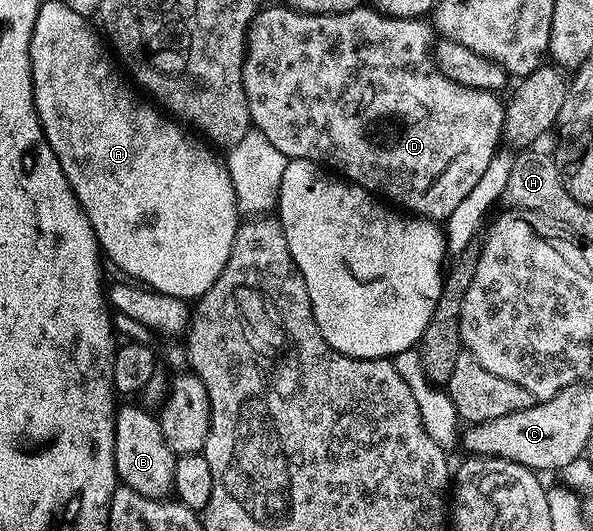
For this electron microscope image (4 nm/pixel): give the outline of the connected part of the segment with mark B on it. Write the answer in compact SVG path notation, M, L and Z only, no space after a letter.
M123 406L116 410L113 457L115 474L122 486L149 499L163 499L171 491L171 474L175 468L176 456L163 442L159 420L152 412L150 415L139 407Z

